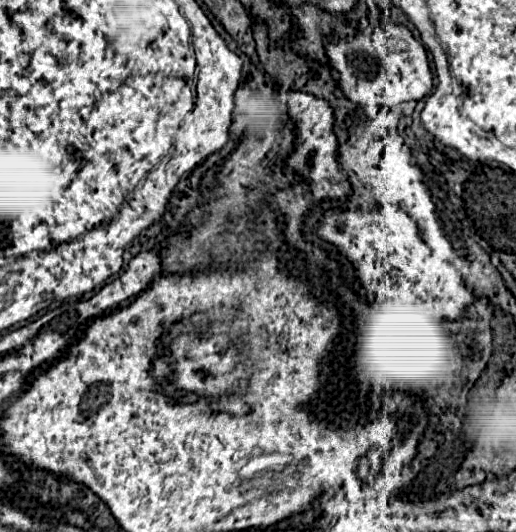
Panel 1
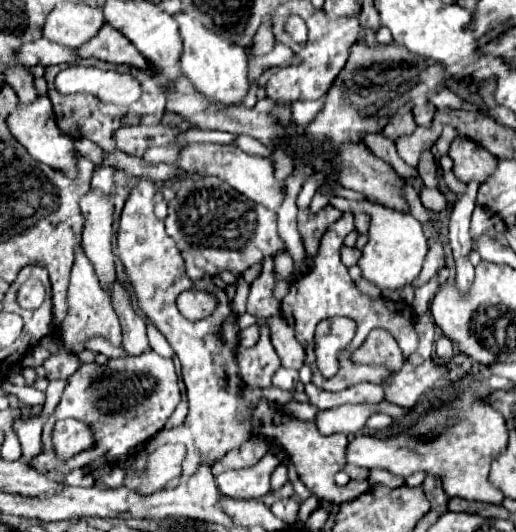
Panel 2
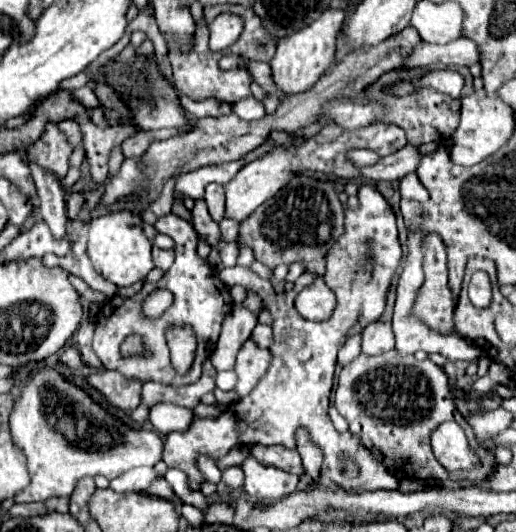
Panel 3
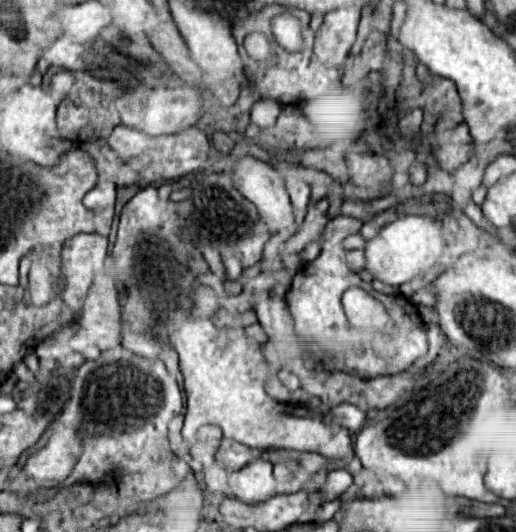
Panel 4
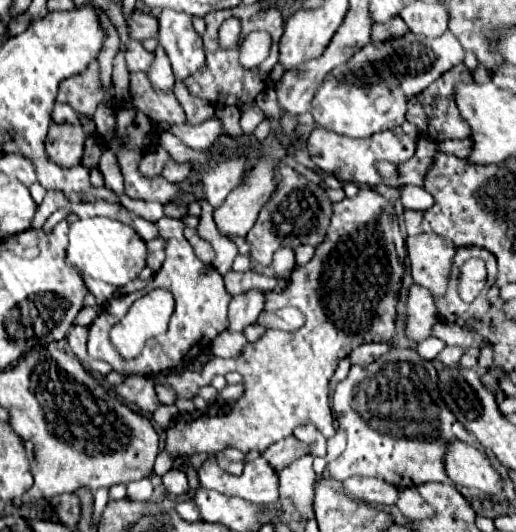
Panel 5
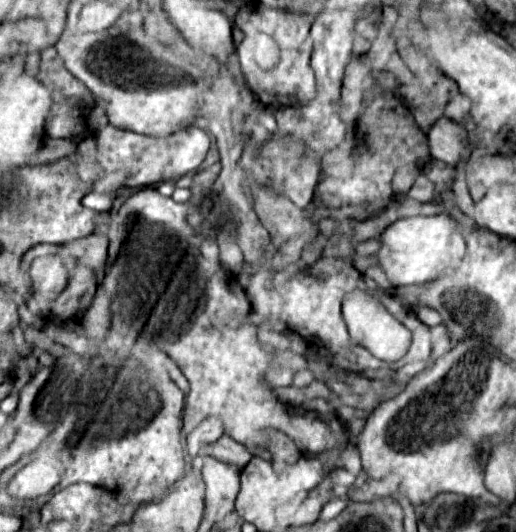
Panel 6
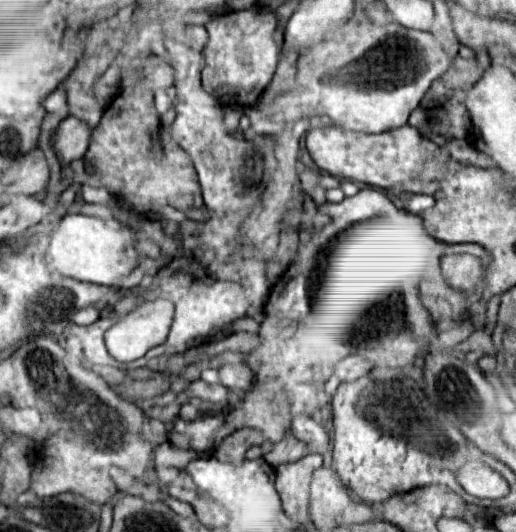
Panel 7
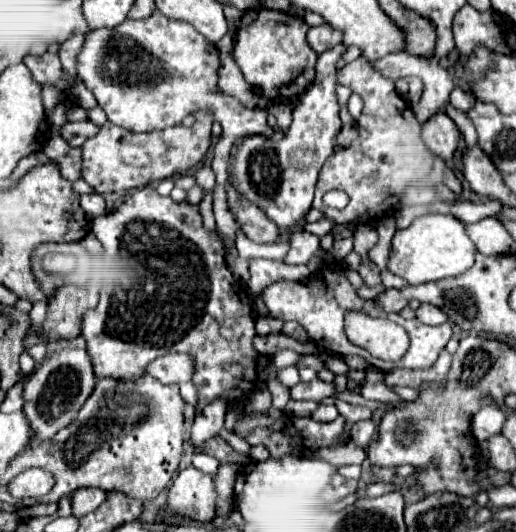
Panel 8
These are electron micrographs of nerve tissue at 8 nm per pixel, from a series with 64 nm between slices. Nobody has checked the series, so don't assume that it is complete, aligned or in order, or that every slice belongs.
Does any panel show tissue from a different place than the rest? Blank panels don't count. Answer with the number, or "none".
1

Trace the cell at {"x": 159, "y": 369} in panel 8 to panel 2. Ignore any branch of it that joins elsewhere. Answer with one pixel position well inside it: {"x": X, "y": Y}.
{"x": 135, "y": 341}

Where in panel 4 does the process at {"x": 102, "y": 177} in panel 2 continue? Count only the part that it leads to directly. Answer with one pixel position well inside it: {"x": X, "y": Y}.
{"x": 104, "y": 195}

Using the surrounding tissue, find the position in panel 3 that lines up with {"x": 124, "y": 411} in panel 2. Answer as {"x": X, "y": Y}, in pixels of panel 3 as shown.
{"x": 391, "y": 411}

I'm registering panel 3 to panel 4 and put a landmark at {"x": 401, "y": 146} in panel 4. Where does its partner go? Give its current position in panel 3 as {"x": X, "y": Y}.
{"x": 114, "y": 146}

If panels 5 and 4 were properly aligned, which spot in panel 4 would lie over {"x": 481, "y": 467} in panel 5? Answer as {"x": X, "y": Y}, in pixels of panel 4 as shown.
{"x": 34, "y": 467}

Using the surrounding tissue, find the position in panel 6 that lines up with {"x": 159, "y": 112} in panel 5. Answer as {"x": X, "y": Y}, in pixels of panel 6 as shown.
{"x": 356, "y": 112}

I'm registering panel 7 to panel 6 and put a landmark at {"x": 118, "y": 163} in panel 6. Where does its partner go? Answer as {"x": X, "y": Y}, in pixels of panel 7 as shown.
{"x": 397, "y": 163}

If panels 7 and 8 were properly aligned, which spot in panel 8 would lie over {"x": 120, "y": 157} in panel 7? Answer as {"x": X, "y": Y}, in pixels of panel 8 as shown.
{"x": 395, "y": 157}

